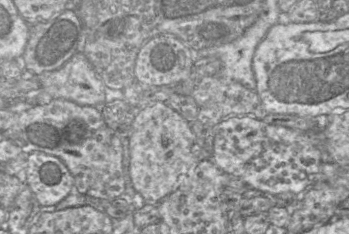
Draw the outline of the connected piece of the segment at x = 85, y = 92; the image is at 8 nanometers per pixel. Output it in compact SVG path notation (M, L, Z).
M77 52L61 68L39 76L41 90L53 99L63 99L78 105L101 107L106 103L106 86L82 52Z

